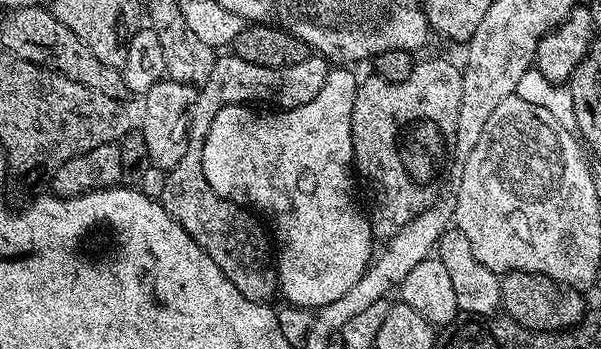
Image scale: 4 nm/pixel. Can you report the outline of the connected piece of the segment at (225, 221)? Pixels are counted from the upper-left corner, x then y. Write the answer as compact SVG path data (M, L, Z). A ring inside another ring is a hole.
M235 56L227 57L217 57L214 72L210 72L203 86L199 87L192 109L186 153L172 170L167 171L165 188L158 201L165 212L193 238L198 248L202 248L202 252L206 252L206 256L210 256L210 260L222 268L230 284L234 284L234 288L238 288L246 300L268 304L278 294L274 246L269 231L251 209L218 196L218 192L206 184L206 176L202 172L202 148L206 144L206 132L210 132L214 116L218 116L218 112L227 106L269 102L272 108L291 108L314 100L330 66L319 56L309 56L302 60L302 64L294 64L290 68L262 68L262 64L250 64Z

